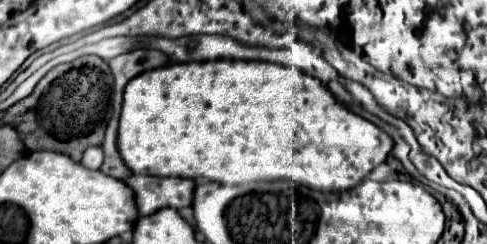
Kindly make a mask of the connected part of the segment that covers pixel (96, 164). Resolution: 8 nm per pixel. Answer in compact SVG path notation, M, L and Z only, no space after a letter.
M92 146L84 152L84 158L82 158L82 166L90 168L90 170L98 170L102 164L102 148L100 146Z

